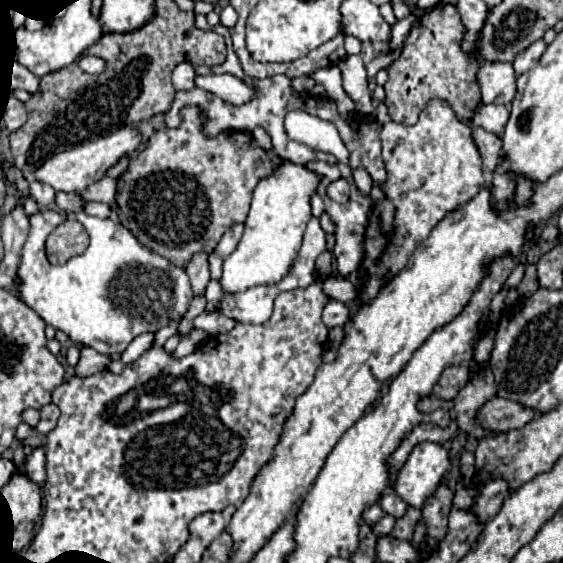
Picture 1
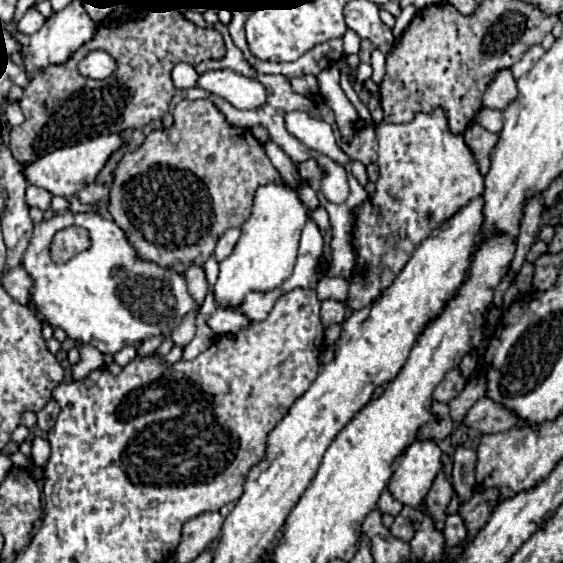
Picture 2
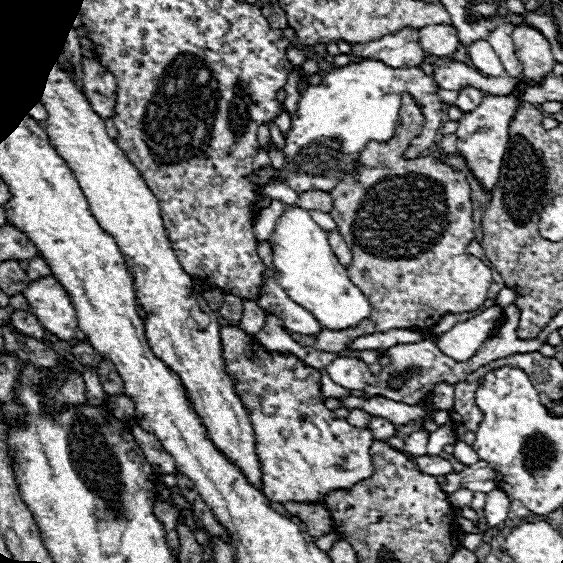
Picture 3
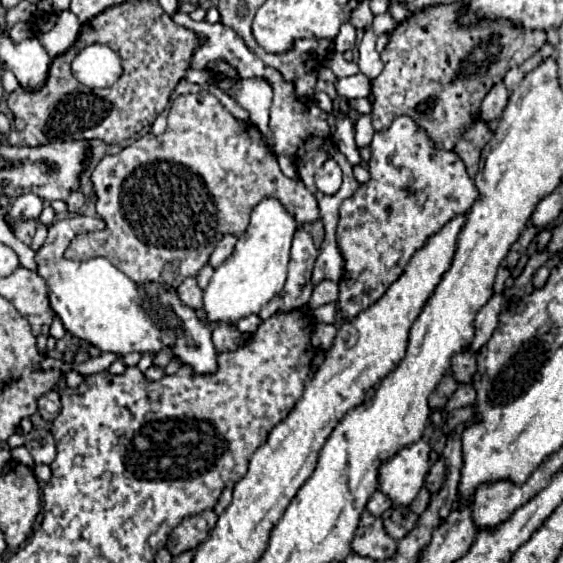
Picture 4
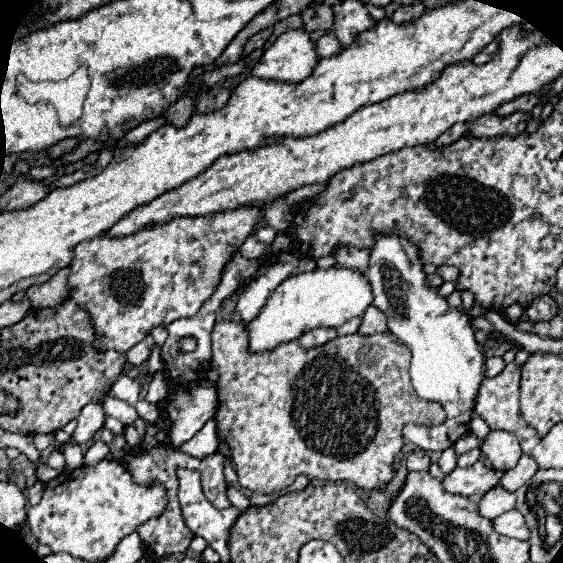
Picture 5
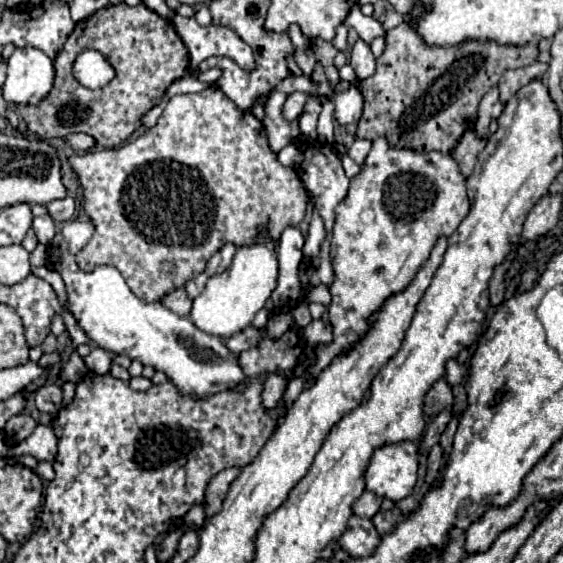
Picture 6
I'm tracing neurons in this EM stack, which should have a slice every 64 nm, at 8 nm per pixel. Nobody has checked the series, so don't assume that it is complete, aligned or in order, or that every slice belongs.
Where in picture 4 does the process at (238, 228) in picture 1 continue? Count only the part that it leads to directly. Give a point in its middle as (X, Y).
(224, 249)

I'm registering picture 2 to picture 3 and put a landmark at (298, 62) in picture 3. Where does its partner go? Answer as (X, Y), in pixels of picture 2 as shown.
(80, 369)

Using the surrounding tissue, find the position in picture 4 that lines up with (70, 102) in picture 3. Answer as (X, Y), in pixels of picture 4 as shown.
(221, 552)

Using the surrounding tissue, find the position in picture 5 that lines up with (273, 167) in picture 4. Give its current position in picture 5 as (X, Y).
(226, 382)

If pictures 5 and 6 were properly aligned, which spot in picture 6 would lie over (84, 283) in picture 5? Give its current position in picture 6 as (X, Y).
(446, 172)

